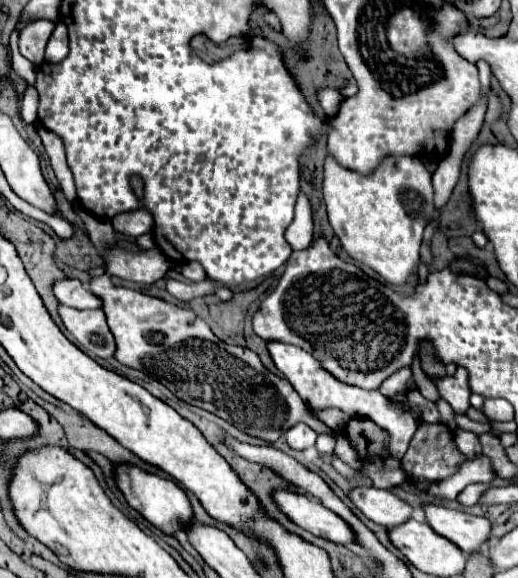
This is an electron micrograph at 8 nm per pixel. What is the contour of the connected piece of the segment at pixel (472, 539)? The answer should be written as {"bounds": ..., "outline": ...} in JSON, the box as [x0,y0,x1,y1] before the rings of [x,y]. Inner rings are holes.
{"bounds":[421,503,491,553],"outline":[[[421,503],[425,521],[435,533],[455,543],[463,553],[475,553],[489,539],[491,523],[485,517],[467,515],[445,505]]]}

